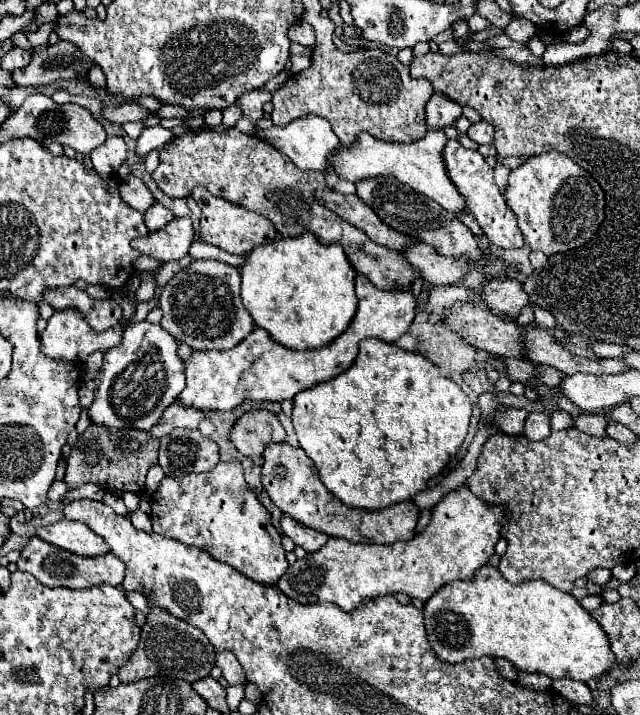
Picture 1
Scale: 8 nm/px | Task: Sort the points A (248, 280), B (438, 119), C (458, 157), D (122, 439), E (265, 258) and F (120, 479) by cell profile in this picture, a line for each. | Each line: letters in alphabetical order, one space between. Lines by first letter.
A E
B
C
D F

